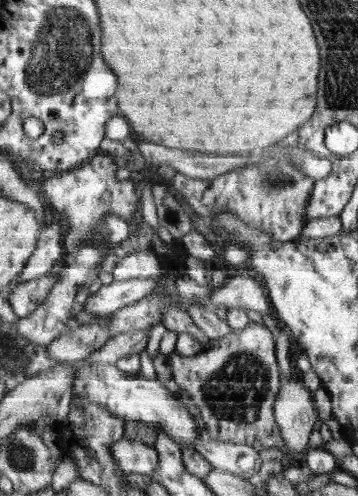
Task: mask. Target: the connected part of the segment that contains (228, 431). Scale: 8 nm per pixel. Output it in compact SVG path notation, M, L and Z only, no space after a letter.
M250 322L243 330L214 341L213 346L193 356L173 351L168 356L173 379L184 389L200 411L209 438L223 442L247 444L259 452L279 447L283 453L283 468L302 459L294 456L281 438L275 418L275 402L281 391L280 364L277 364L275 340L263 324Z

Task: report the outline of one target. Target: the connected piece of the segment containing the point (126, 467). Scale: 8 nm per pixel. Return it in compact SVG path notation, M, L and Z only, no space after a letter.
M139 439L118 440L112 446L116 463L126 474L148 474L153 475L159 468L159 451L151 445L145 444Z

